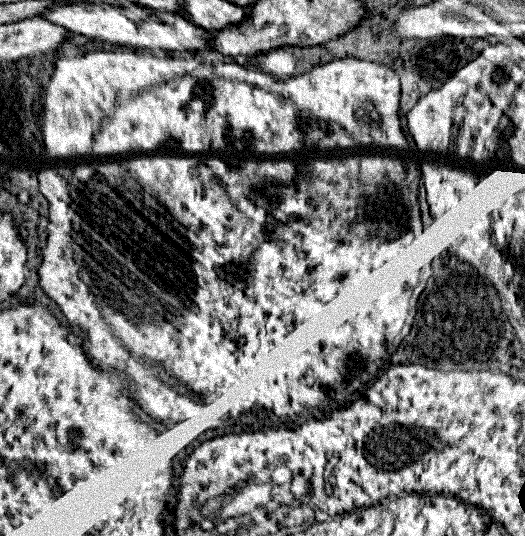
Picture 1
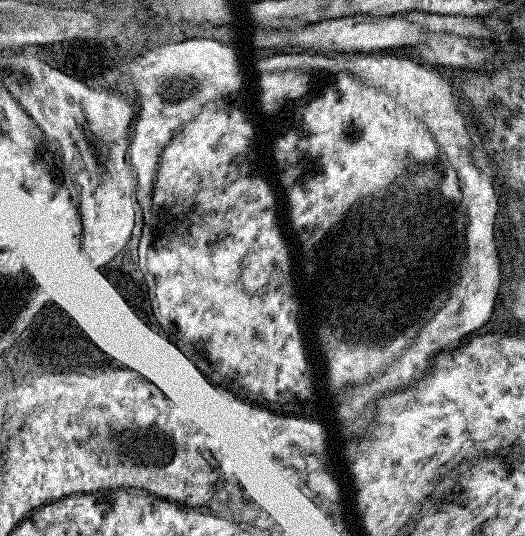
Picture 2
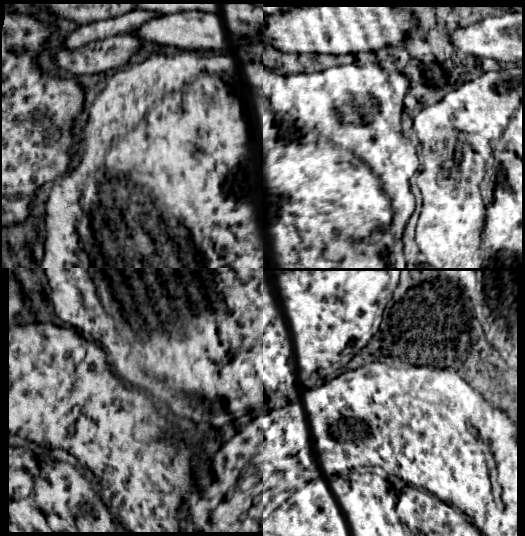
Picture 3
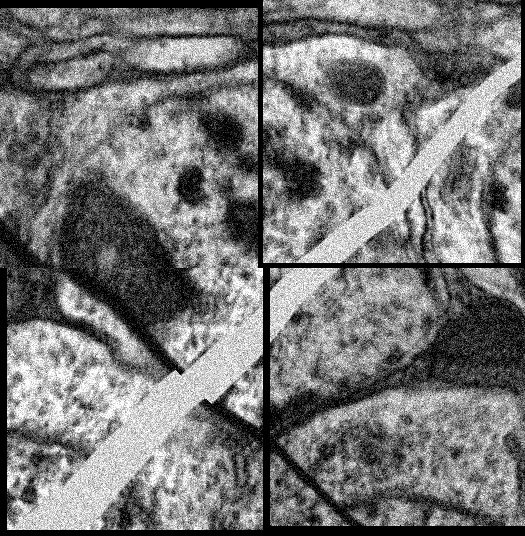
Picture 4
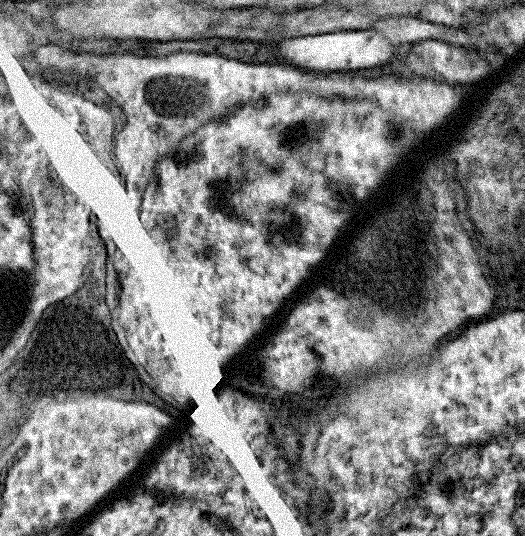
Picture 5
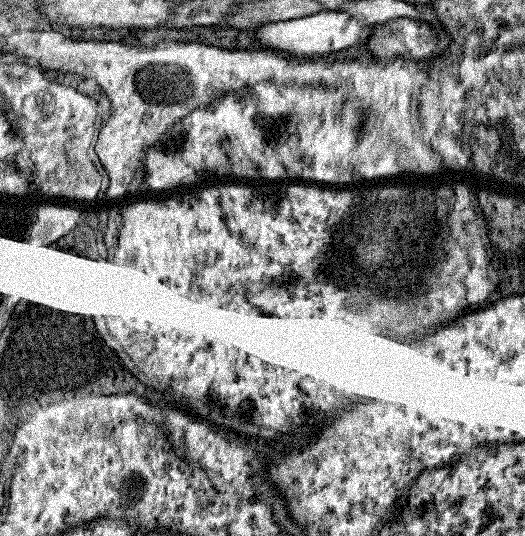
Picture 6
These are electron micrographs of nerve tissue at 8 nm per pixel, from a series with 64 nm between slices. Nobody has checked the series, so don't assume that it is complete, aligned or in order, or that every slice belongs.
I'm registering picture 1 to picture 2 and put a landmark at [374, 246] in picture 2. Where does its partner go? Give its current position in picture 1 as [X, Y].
[145, 238]

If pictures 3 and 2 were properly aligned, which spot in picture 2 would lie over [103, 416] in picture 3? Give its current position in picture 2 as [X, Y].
[430, 414]

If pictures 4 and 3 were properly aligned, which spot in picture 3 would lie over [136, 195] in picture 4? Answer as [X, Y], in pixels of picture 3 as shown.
[172, 195]

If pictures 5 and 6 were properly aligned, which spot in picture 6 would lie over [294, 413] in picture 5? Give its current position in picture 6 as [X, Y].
[287, 452]

